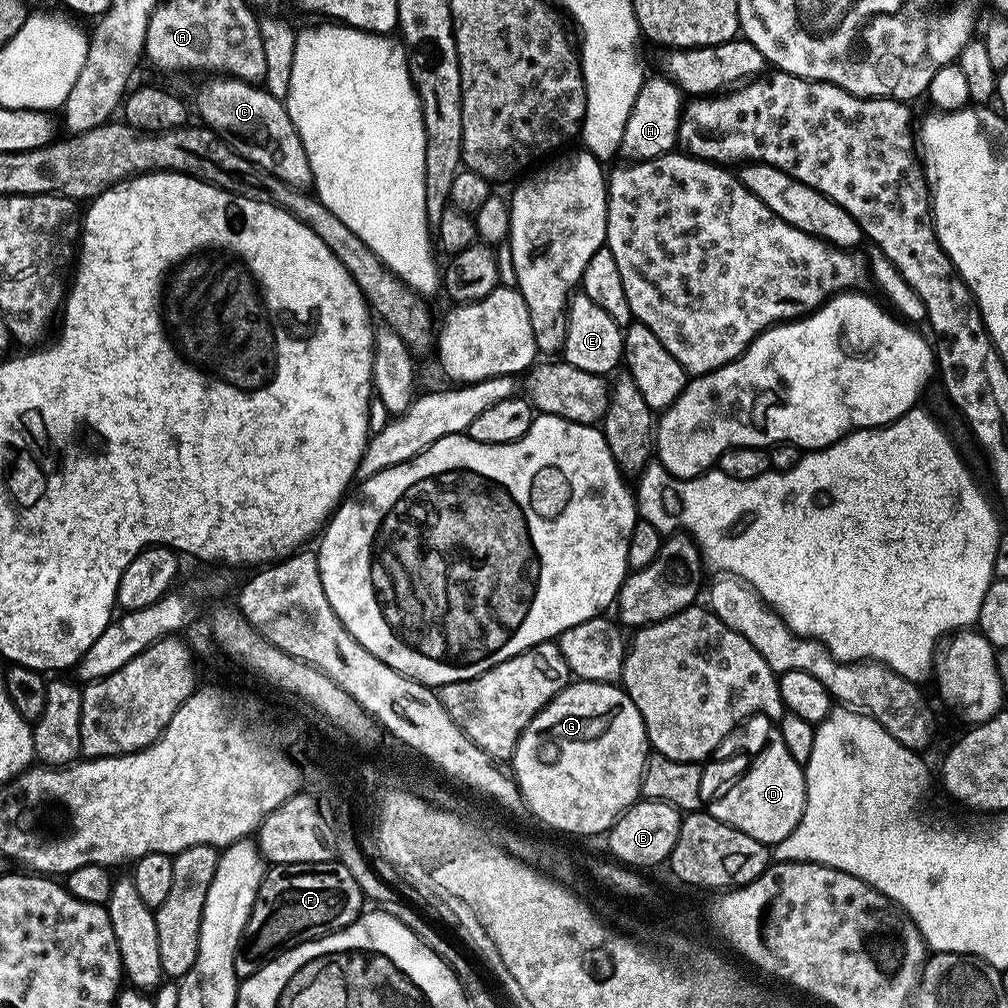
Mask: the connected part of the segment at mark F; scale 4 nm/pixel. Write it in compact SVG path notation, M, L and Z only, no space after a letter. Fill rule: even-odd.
M335 859L321 864L278 864L269 867L264 873L258 898L254 902L246 930L240 939L240 949L234 958L237 977L254 975L267 960L304 940L315 940L317 936L326 936L329 932L338 932L346 925L353 924L365 904L366 897L358 882L351 876L350 870Z

